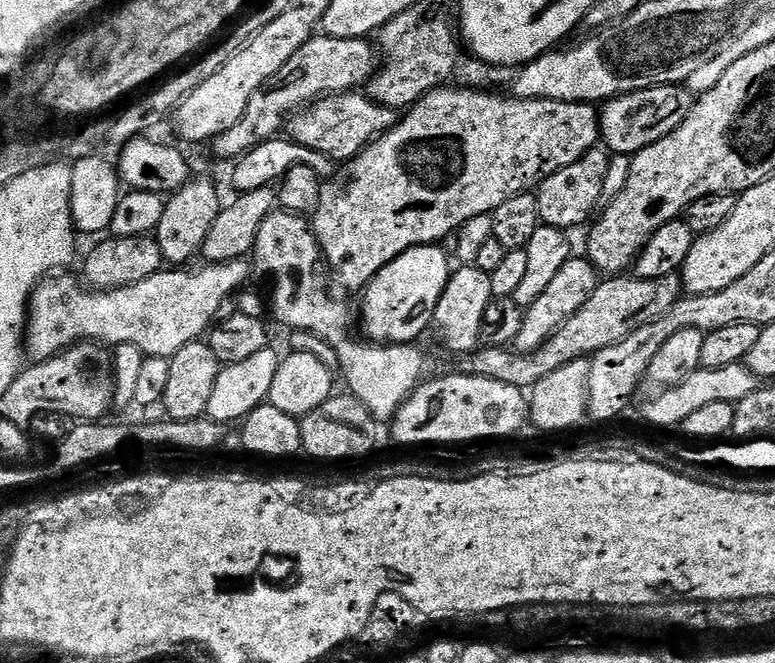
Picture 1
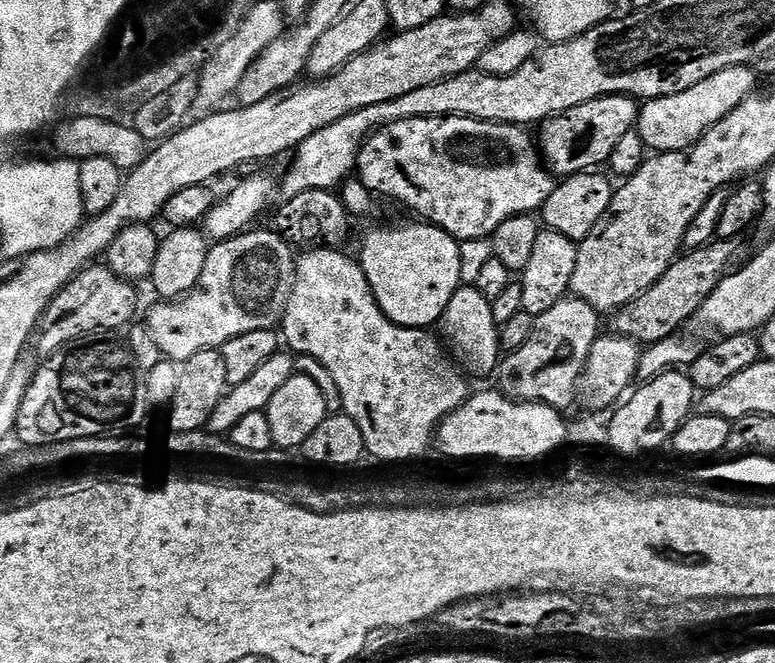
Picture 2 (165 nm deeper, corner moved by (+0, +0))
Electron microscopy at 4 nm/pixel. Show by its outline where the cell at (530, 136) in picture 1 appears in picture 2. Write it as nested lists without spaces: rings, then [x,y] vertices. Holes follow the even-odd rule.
[[[622,95],[594,98],[582,106],[549,116],[538,128],[538,147],[545,165],[560,178],[607,165],[614,145],[627,132],[635,129],[637,115],[637,101],[631,96]]]

